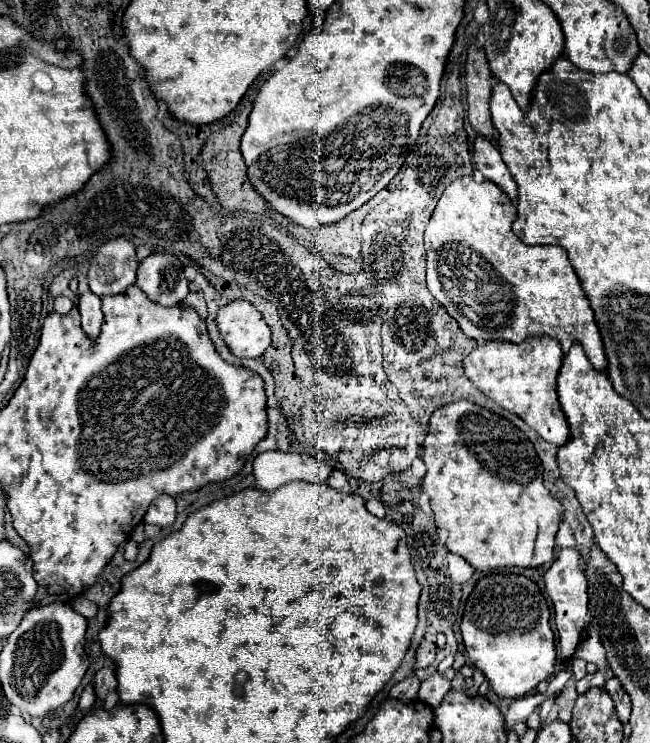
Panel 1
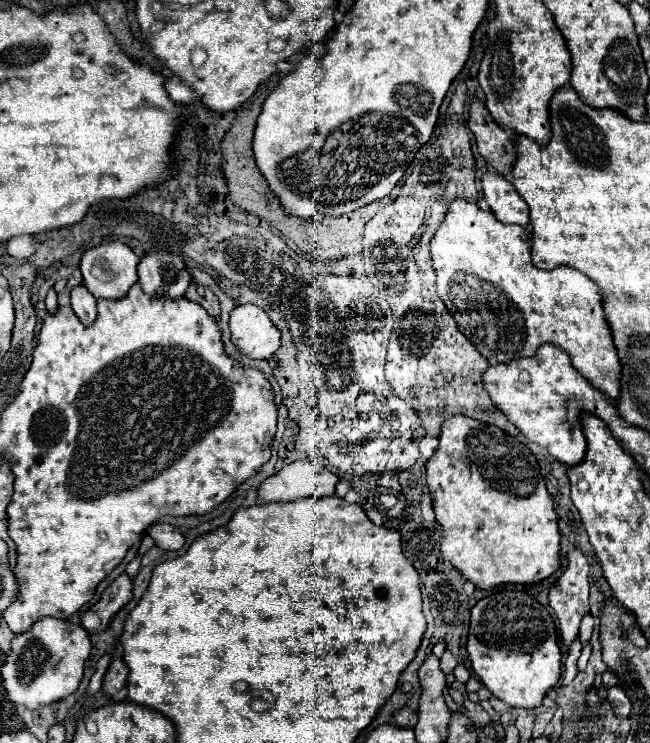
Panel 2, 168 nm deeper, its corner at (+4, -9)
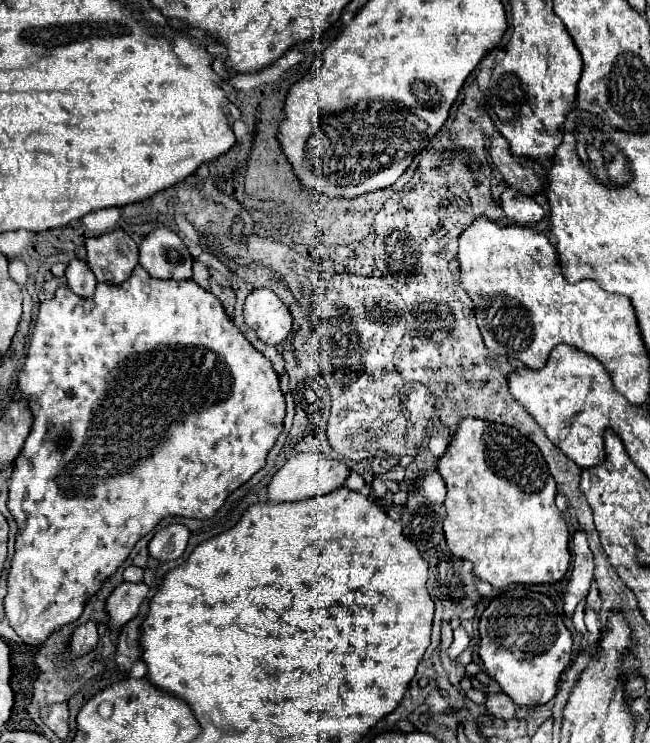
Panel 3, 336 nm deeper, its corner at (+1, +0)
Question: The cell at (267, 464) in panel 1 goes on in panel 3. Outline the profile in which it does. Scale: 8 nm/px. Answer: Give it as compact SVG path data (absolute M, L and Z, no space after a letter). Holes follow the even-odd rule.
M313 452L295 454L271 478L269 488L267 488L269 500L271 502L297 502L297 500L307 500L307 498L315 498L321 494L329 494L341 488L347 476L349 476L349 466L343 460L331 460L331 458L325 458L323 454L313 454Z

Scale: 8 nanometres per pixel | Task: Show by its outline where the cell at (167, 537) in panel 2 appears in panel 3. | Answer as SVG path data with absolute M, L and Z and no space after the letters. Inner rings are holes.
M171 524L167 528L161 528L153 536L153 540L149 542L149 554L159 562L177 560L185 552L187 540L189 540L189 530L181 524Z

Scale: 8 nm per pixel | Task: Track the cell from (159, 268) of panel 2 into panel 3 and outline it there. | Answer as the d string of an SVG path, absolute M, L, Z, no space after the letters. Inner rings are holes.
M155 228L139 246L139 264L161 280L191 278L193 258L183 240L169 228Z

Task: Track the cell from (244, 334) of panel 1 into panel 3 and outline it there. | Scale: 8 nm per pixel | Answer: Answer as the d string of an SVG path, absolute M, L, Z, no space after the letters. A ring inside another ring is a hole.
M259 288L247 296L245 322L263 342L277 346L289 336L293 318L289 308L281 302L281 298L277 298L275 292L269 288Z

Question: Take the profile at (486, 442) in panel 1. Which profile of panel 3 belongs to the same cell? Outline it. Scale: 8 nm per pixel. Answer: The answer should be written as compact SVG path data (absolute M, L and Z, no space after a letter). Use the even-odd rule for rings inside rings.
M465 418L461 422L457 434L453 436L447 452L443 454L443 458L439 458L439 474L443 476L443 480L447 484L447 498L445 498L447 516L443 520L443 532L445 532L445 538L447 538L447 546L449 546L451 554L455 554L457 558L473 562L473 574L479 580L487 580L493 588L499 588L499 590L507 588L509 584L555 584L555 582L563 580L563 576L569 570L569 562L571 562L569 530L567 530L565 518L561 516L561 512L555 506L555 480L549 474L549 470L547 470L547 464L543 460L541 450L529 438L525 438L519 430L503 426L503 424L475 420L475 418Z

